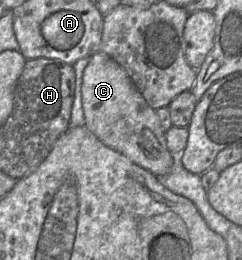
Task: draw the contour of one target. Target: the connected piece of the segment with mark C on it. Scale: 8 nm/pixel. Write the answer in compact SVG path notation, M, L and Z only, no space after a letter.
M102 51L91 55L84 69L82 107L84 126L106 146L156 176L172 170L176 157L167 148L156 110L147 104L125 69Z

